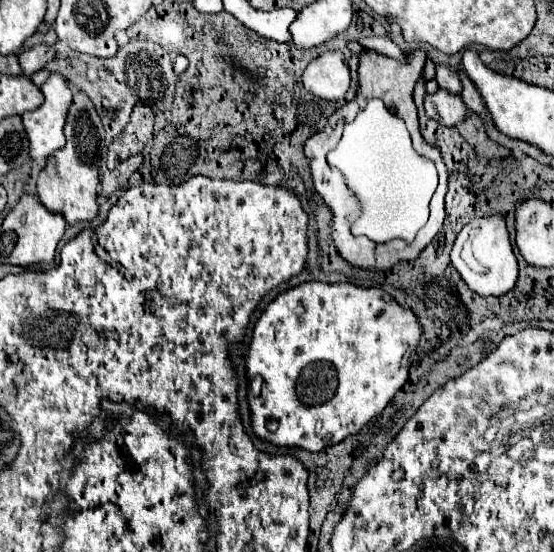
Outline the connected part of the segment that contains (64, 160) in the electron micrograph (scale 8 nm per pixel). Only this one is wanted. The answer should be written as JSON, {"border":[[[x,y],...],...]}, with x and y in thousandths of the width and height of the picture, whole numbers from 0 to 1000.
{"border":[[[128,154],[128,161],[132,161],[132,187],[125,197],[121,226],[117,226],[121,259],[110,274],[88,284],[85,303],[70,313],[70,324],[67,324],[67,350],[74,368],[96,386],[114,389],[125,408],[143,400],[168,400],[179,389],[179,368],[175,368],[179,313],[175,310],[179,310],[179,284],[186,270],[186,252],[190,252],[182,216],[171,205],[164,179],[150,165],[143,165],[135,154]]]}

